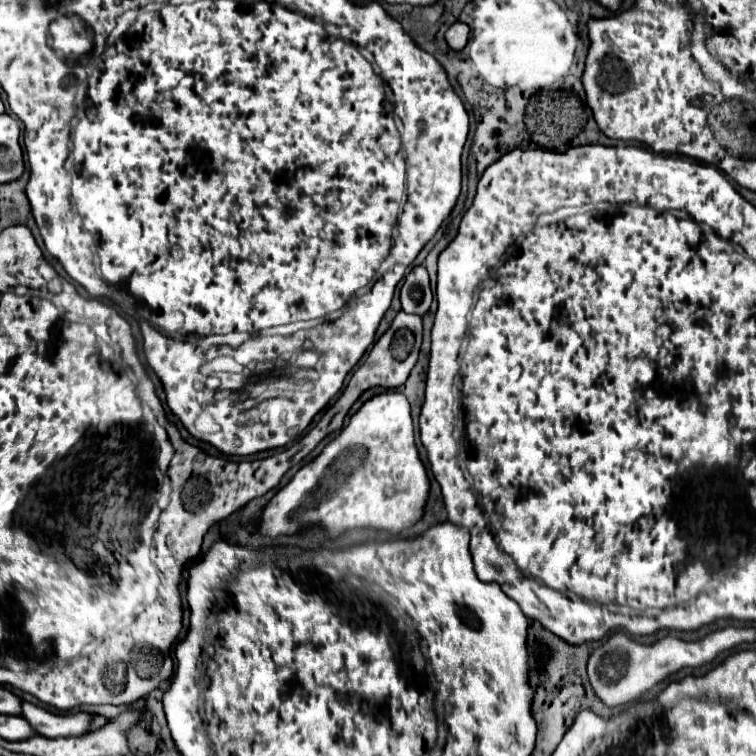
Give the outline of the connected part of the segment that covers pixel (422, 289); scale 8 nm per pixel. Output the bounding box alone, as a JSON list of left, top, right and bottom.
[400,266,432,314]

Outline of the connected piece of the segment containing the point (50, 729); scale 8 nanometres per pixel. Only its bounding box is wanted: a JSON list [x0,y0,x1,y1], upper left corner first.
[22,702,92,738]

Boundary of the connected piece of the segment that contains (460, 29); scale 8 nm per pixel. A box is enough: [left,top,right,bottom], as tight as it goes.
[446,22,470,50]

